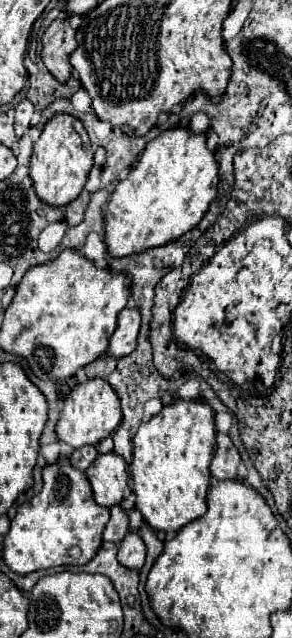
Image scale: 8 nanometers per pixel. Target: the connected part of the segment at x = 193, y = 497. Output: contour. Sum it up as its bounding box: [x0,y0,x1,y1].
[130,399,216,531]

